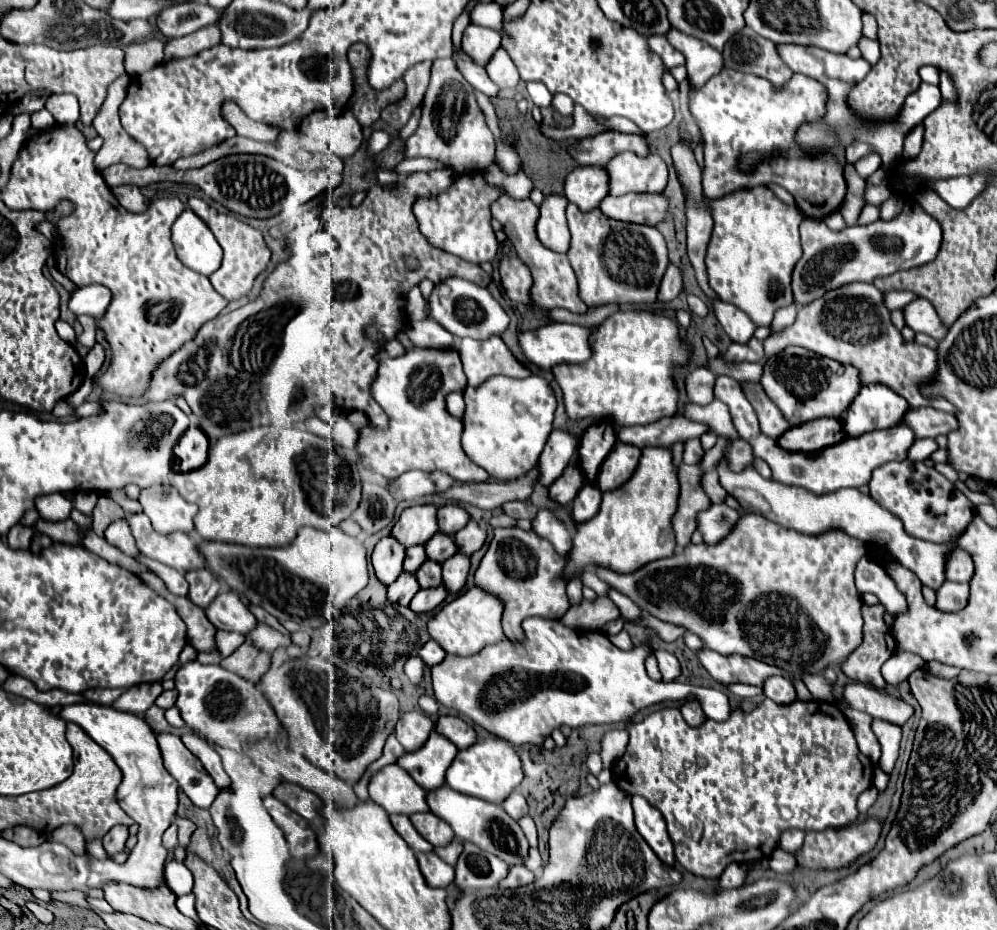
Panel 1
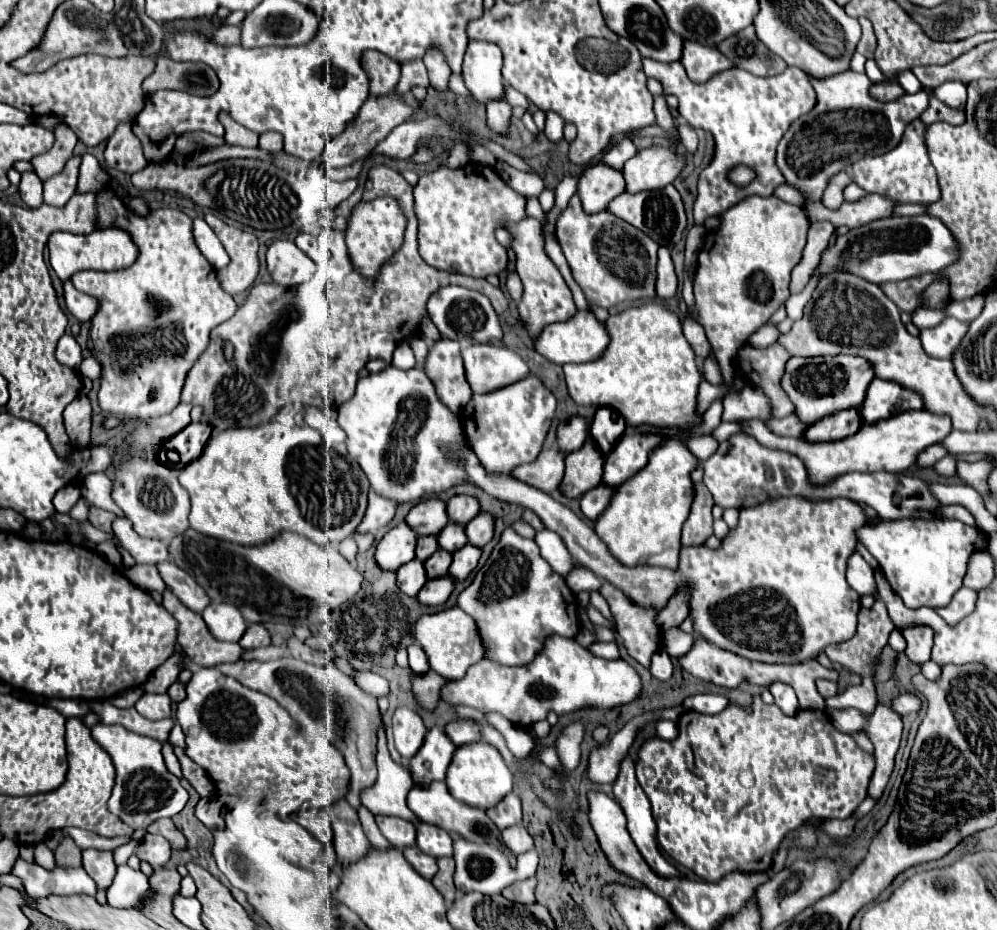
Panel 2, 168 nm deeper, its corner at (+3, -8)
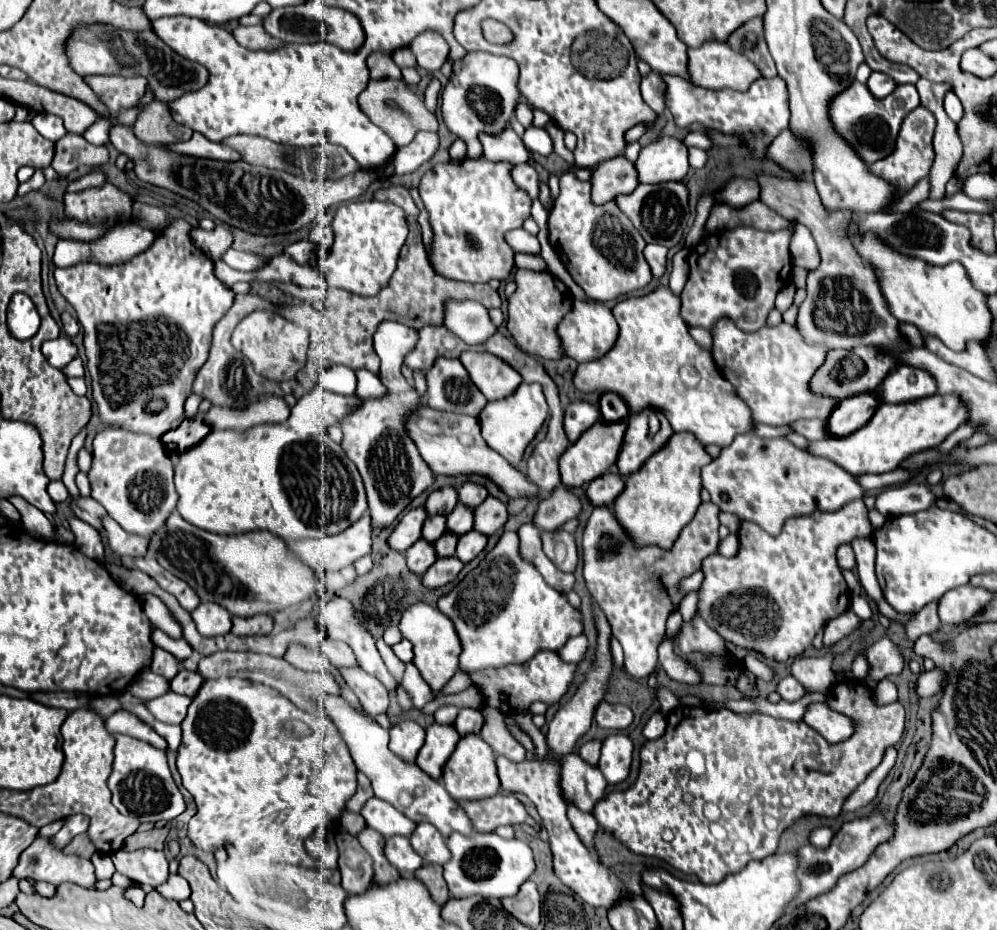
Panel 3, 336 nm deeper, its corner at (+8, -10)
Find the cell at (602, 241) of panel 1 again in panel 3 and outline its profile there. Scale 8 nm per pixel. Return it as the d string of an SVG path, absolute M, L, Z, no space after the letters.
M573 173L561 175L559 185L561 185L561 193L559 193L553 209L549 211L549 221L547 221L549 243L555 249L555 253L559 255L559 259L563 261L563 265L569 271L569 275L573 277L573 281L583 287L583 291L587 293L587 297L591 301L599 301L599 303L605 303L609 299L617 299L619 295L627 295L637 289L643 289L651 281L651 269L643 257L645 241L641 239L639 231L631 225L631 221L617 209L615 201L609 201L603 207L593 205L591 195L589 195L591 183L575 179Z

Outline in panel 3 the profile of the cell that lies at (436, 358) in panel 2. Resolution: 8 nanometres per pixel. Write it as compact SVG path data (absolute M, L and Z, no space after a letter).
M437 357L427 371L425 403L433 409L477 417L487 399L473 385L459 359Z

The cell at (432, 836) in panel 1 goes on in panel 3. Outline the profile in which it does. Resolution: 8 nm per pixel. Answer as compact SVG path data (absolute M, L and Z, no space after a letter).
M419 823L413 835L409 837L413 849L423 857L425 863L439 863L445 865L449 861L449 849L445 837L437 831L437 827L429 823Z

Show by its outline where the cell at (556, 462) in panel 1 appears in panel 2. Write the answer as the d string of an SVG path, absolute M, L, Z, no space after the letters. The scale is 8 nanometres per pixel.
M574 415L568 421L562 421L558 425L558 447L562 453L572 453L576 449L580 449L586 439L588 439L588 429L590 423L588 419Z

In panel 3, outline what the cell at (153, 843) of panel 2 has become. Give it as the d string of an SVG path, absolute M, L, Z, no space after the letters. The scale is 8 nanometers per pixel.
M137 849L137 851L117 851L111 855L117 871L131 877L135 883L147 883L151 887L159 887L167 881L169 863L165 851L157 849Z

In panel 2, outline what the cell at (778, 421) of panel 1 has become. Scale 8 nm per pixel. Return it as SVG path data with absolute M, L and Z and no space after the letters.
M796 415L784 417L782 421L770 419L770 421L766 421L766 425L770 427L770 431L774 431L778 435L788 435L788 437L802 437L804 431L808 429L808 423L800 421Z

